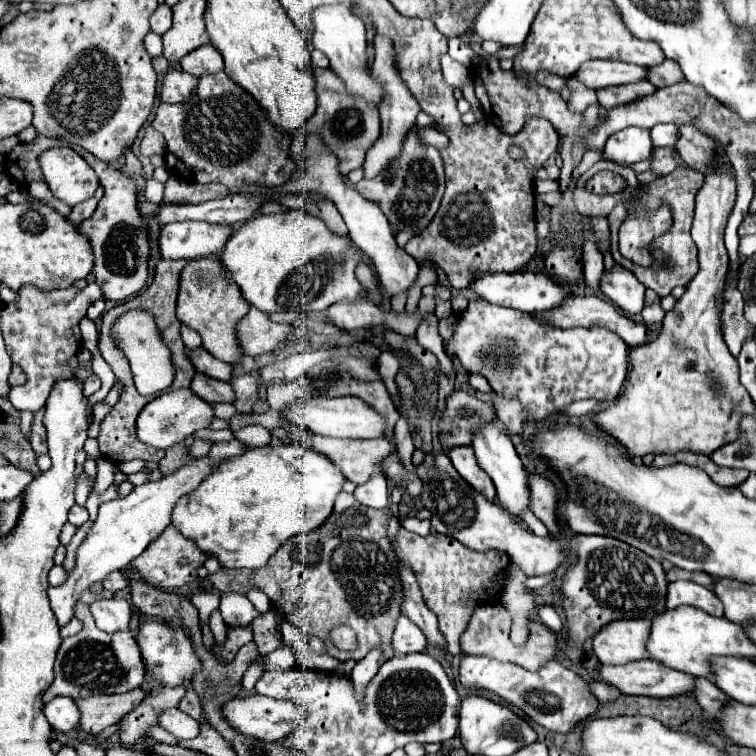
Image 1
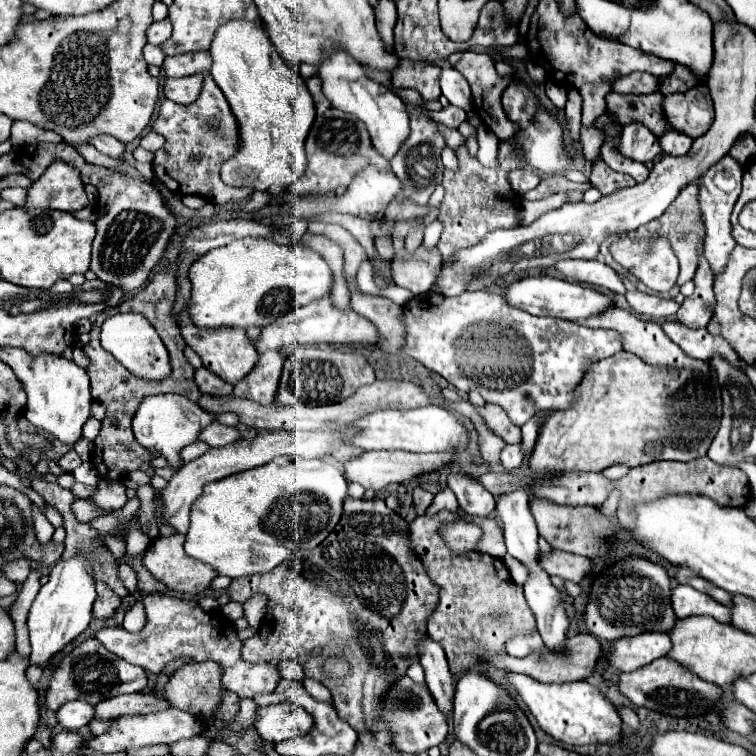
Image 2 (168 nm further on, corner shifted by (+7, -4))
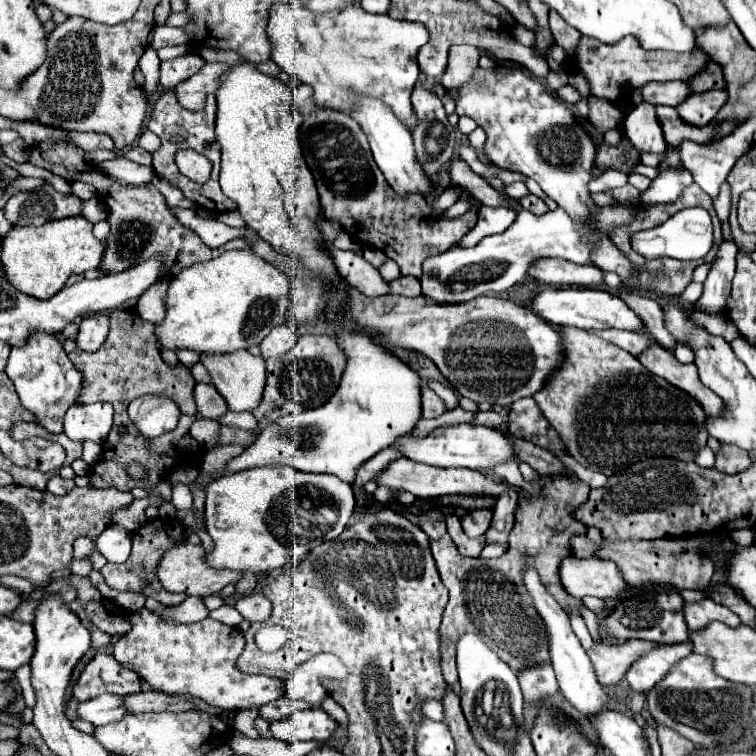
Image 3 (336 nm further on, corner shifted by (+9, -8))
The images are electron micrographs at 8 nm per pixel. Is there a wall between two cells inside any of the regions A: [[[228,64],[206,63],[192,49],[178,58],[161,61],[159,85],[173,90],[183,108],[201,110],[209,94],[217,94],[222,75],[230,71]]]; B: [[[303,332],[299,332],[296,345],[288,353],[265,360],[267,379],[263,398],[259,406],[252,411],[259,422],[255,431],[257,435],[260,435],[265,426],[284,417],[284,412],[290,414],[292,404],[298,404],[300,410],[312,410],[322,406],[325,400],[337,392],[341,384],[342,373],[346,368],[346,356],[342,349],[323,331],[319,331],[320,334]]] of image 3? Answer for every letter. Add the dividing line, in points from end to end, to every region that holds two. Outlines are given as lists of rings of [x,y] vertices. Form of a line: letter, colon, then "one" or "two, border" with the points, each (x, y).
A: two, border (207, 63), (191, 76), (180, 81), (172, 89)
B: one

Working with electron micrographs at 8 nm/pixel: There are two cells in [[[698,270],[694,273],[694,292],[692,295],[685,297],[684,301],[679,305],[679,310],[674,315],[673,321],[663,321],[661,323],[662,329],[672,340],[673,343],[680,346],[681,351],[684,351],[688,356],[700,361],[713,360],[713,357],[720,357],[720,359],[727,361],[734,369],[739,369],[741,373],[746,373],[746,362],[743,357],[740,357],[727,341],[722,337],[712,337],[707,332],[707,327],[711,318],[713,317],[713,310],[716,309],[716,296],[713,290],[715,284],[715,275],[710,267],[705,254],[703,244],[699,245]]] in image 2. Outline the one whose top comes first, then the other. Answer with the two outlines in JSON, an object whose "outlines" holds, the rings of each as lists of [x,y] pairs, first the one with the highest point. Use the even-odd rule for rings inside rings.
{"outlines":[[[[703,244],[699,245],[699,251],[698,270],[693,277],[694,292],[692,295],[685,297],[673,318],[673,321],[690,329],[706,329],[717,304],[713,290],[715,275],[704,254]]],[[[663,321],[661,325],[669,340],[680,346],[681,351],[691,358],[709,363],[713,357],[720,357],[732,368],[746,373],[747,361],[744,361],[722,337],[712,337],[705,328],[690,329],[676,321]]]]}

